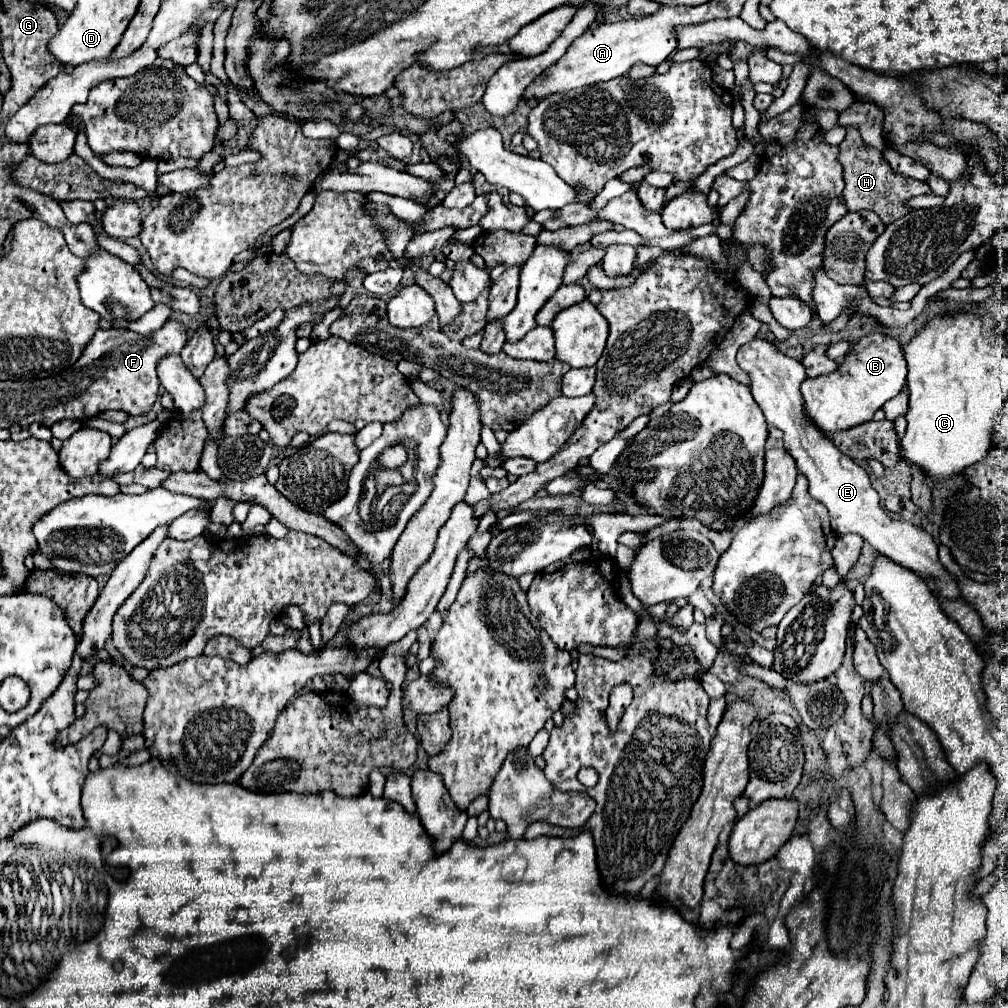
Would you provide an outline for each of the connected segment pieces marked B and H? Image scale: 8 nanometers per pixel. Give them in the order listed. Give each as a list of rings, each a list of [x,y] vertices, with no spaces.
[[[873,332],[863,336],[847,354],[843,364],[827,376],[807,378],[801,384],[801,394],[805,400],[805,416],[813,426],[817,426],[827,438],[833,432],[843,432],[845,428],[855,428],[857,424],[873,420],[875,412],[883,408],[885,402],[895,398],[905,388],[907,366],[901,354],[901,346],[895,338]]]
[[[847,126],[847,136],[839,144],[839,162],[843,164],[843,174],[845,174],[845,190],[843,190],[843,200],[847,210],[873,210],[885,226],[893,224],[901,216],[909,214],[911,208],[905,208],[905,204],[913,196],[923,196],[925,192],[931,192],[927,182],[913,180],[901,174],[895,174],[891,166],[883,160],[881,152],[875,148],[869,148],[863,144],[859,130],[853,126]]]

